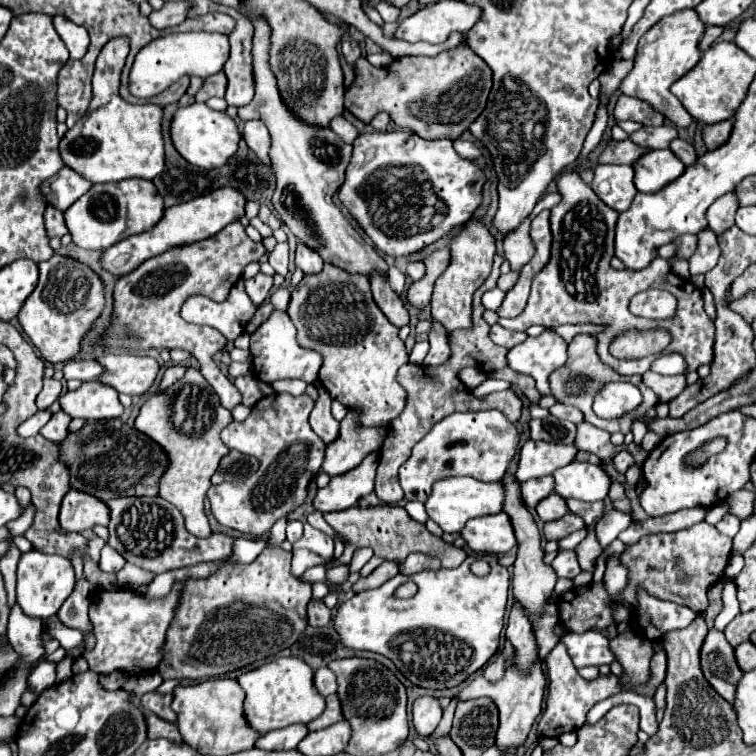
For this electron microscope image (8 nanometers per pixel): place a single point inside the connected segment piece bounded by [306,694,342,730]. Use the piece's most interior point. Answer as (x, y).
(331, 714)

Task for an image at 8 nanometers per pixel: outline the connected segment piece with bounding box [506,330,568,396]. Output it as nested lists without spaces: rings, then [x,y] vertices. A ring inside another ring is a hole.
[[[546,330],[536,338],[526,338],[508,350],[508,368],[520,374],[528,374],[536,380],[540,394],[548,396],[548,376],[566,362],[566,342],[554,332]]]

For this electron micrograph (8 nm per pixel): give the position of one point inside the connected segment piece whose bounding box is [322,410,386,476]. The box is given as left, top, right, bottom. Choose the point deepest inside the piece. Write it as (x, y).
(355, 442)

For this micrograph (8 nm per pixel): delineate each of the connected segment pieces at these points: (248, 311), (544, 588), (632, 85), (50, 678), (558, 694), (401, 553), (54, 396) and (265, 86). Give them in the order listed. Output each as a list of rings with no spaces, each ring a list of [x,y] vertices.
[[[240,278],[224,302],[218,304],[196,294],[184,302],[180,316],[190,324],[208,324],[222,332],[228,342],[234,342],[244,332],[244,326],[254,312],[256,306],[244,292],[244,280]]]
[[[506,474],[502,478],[504,482],[504,490],[508,490],[508,498],[504,498],[504,514],[508,514],[508,518],[512,518],[512,528],[516,530],[516,544],[518,544],[518,558],[514,562],[514,572],[512,572],[512,592],[516,596],[516,600],[530,612],[540,612],[542,606],[546,604],[546,600],[550,598],[554,584],[556,584],[556,574],[550,566],[546,566],[542,562],[542,548],[540,548],[540,532],[538,526],[532,518],[532,514],[528,512],[528,508],[522,504],[520,498],[520,484],[516,482],[516,478],[512,474]]]
[[[682,10],[682,12],[676,12],[676,14],[656,22],[644,34],[644,38],[640,38],[636,56],[634,56],[634,68],[622,80],[620,92],[626,96],[636,96],[636,98],[652,104],[654,110],[660,114],[666,114],[664,118],[668,118],[674,126],[688,128],[694,122],[694,118],[684,110],[684,106],[678,102],[678,98],[672,96],[670,86],[678,78],[682,78],[688,70],[692,70],[696,66],[696,62],[700,60],[698,40],[702,36],[704,28],[706,26],[700,22],[700,18],[694,10]]]
[[[40,662],[34,672],[28,676],[28,688],[38,696],[44,692],[44,688],[52,686],[56,680],[56,664],[52,662]]]
[[[562,642],[548,654],[548,658],[546,658],[544,662],[546,662],[546,674],[548,674],[548,682],[550,682],[550,684],[548,684],[546,708],[544,708],[544,714],[542,714],[542,718],[540,718],[540,722],[538,722],[538,728],[536,728],[536,732],[538,732],[540,738],[544,738],[544,736],[558,738],[558,736],[564,734],[564,732],[572,732],[572,730],[580,728],[580,726],[586,722],[588,710],[590,710],[596,702],[600,702],[600,700],[604,700],[604,698],[608,698],[608,696],[612,696],[612,694],[624,690],[614,674],[598,676],[596,680],[590,680],[590,682],[584,680],[584,678],[576,672],[576,666],[572,664],[572,658],[568,656],[566,646],[564,646]]]
[[[378,504],[378,506],[366,506],[366,508],[348,508],[344,512],[328,512],[324,514],[324,520],[336,530],[340,532],[346,540],[348,546],[344,550],[344,554],[334,560],[332,564],[326,564],[326,570],[336,568],[340,564],[348,564],[352,560],[352,554],[358,546],[370,546],[374,550],[376,556],[384,558],[384,560],[404,560],[410,552],[424,552],[430,554],[434,558],[438,558],[442,562],[444,568],[456,568],[466,560],[466,552],[462,548],[454,548],[450,544],[446,544],[442,538],[432,536],[424,524],[414,522],[406,510],[398,504]]]
[[[46,378],[44,380],[44,388],[42,388],[42,392],[38,394],[38,400],[36,400],[38,408],[40,410],[50,408],[58,400],[60,392],[62,392],[62,384],[58,380],[54,380],[54,378]]]
[[[258,18],[254,20],[254,78],[256,78],[256,96],[250,104],[238,108],[240,120],[258,118],[266,124],[272,138],[272,166],[278,178],[272,204],[280,220],[290,228],[290,232],[306,246],[316,250],[324,262],[340,266],[346,272],[358,272],[368,276],[374,270],[388,274],[388,264],[368,246],[362,236],[352,228],[344,218],[338,206],[334,206],[332,196],[344,182],[344,170],[350,162],[352,146],[344,144],[330,128],[306,126],[290,114],[290,110],[280,100],[276,78],[268,66],[268,36],[270,26]]]

